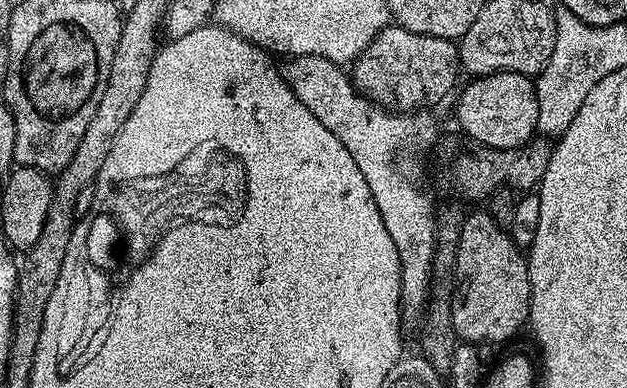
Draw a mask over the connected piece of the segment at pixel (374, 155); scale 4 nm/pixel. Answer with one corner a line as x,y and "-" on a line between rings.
294,56
287,62
284,77
294,95
348,148
356,168
368,180
372,200
376,200
384,228
388,228
388,236
392,236
400,256
402,317
421,319
431,297
437,220
436,203
426,191
426,170
418,154
424,153
438,134
433,116
422,114
426,112
399,112
374,102
354,85
353,77
347,71
345,74
339,63
324,56

